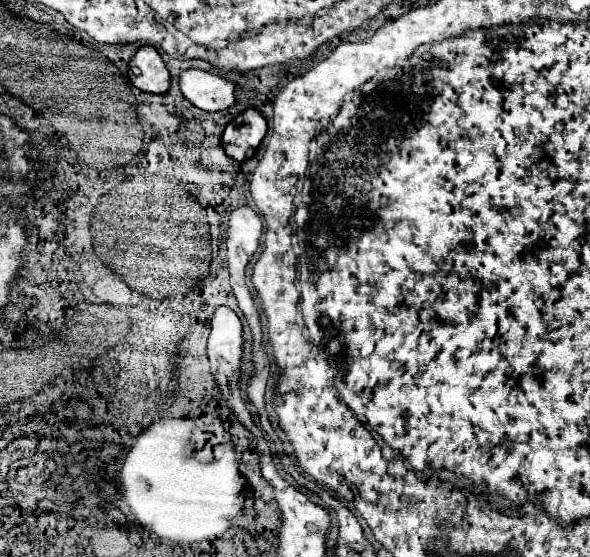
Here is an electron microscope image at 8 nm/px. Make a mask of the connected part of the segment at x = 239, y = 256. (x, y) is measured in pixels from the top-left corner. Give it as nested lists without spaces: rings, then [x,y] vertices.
[[[244,206],[244,208],[238,208],[232,212],[230,216],[230,224],[228,224],[228,240],[226,240],[226,246],[228,246],[228,270],[230,270],[230,284],[232,284],[232,290],[234,290],[234,296],[238,300],[238,306],[240,310],[244,312],[246,320],[248,320],[248,326],[252,328],[252,334],[254,334],[254,356],[266,356],[264,352],[264,346],[262,346],[262,328],[260,328],[260,314],[258,314],[258,308],[254,306],[254,298],[252,298],[252,292],[250,288],[246,286],[246,266],[250,264],[252,256],[256,254],[258,250],[258,238],[262,234],[262,220],[260,216]]]

